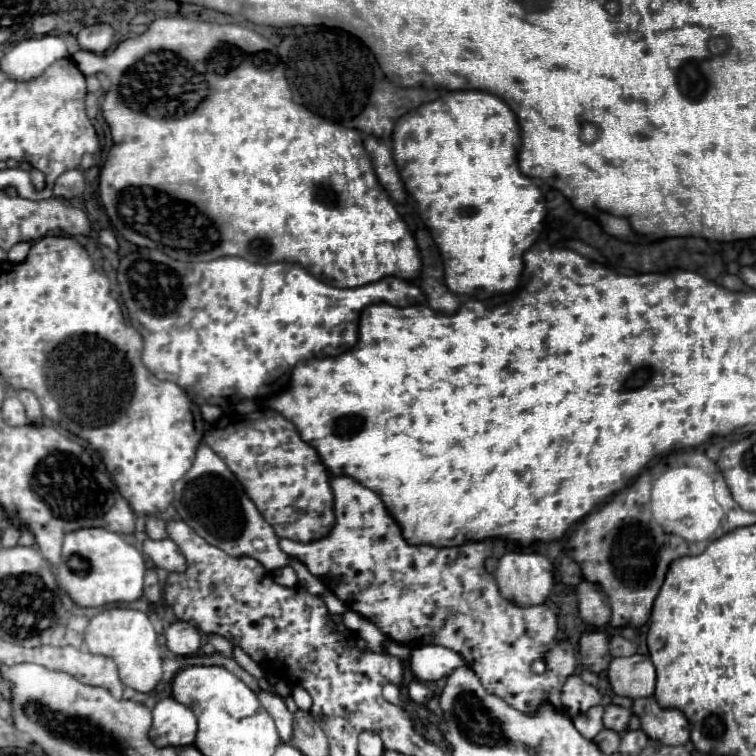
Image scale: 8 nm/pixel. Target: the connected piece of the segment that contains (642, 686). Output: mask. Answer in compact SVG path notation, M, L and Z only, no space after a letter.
M648 656L614 658L608 666L608 682L618 696L642 698L654 694L654 664Z

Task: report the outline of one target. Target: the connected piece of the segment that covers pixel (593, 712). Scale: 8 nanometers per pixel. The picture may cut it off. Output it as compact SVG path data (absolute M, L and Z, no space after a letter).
M594 706L594 708L590 708L588 712L576 716L572 722L574 722L576 730L578 730L584 738L592 740L592 738L604 728L604 726L602 726L602 714L604 714L604 708L602 708L602 706Z

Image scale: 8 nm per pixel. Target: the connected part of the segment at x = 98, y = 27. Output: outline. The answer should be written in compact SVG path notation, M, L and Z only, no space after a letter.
M94 24L94 26L86 26L82 28L78 34L78 44L82 50L94 52L94 54L104 54L114 38L114 30L110 24Z

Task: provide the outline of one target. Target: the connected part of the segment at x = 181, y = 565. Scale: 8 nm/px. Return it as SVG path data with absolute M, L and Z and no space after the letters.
M146 538L142 550L154 562L156 568L162 568L166 572L184 572L186 570L186 558L182 556L182 550L170 538L166 540Z

